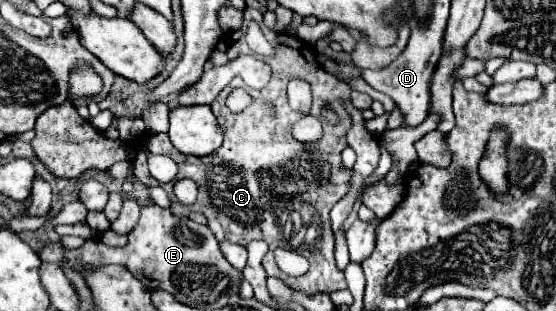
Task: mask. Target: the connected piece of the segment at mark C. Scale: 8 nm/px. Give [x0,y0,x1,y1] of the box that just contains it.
[131,29,353,295]

